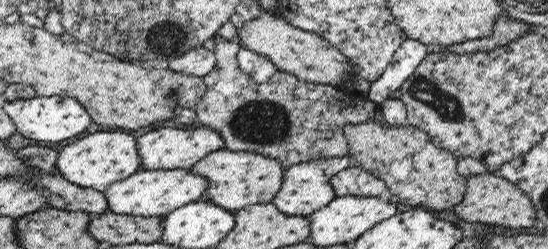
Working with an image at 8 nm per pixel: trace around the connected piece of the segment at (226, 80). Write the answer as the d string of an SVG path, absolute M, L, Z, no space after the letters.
M217 36L214 49L215 67L203 78L206 92L201 97L201 101L193 107L199 124L221 136L222 150L257 153L279 160L282 166L289 167L289 165L297 165L305 161L350 155L348 141L344 134L344 127L347 124L357 125L371 120L377 124L386 123L380 104L371 100L367 101L363 97L359 99L359 97L347 95L341 92L339 87L306 82L284 71L275 72L265 83L251 83L250 75L238 65L238 51L239 44L235 42L235 39L228 41Z

